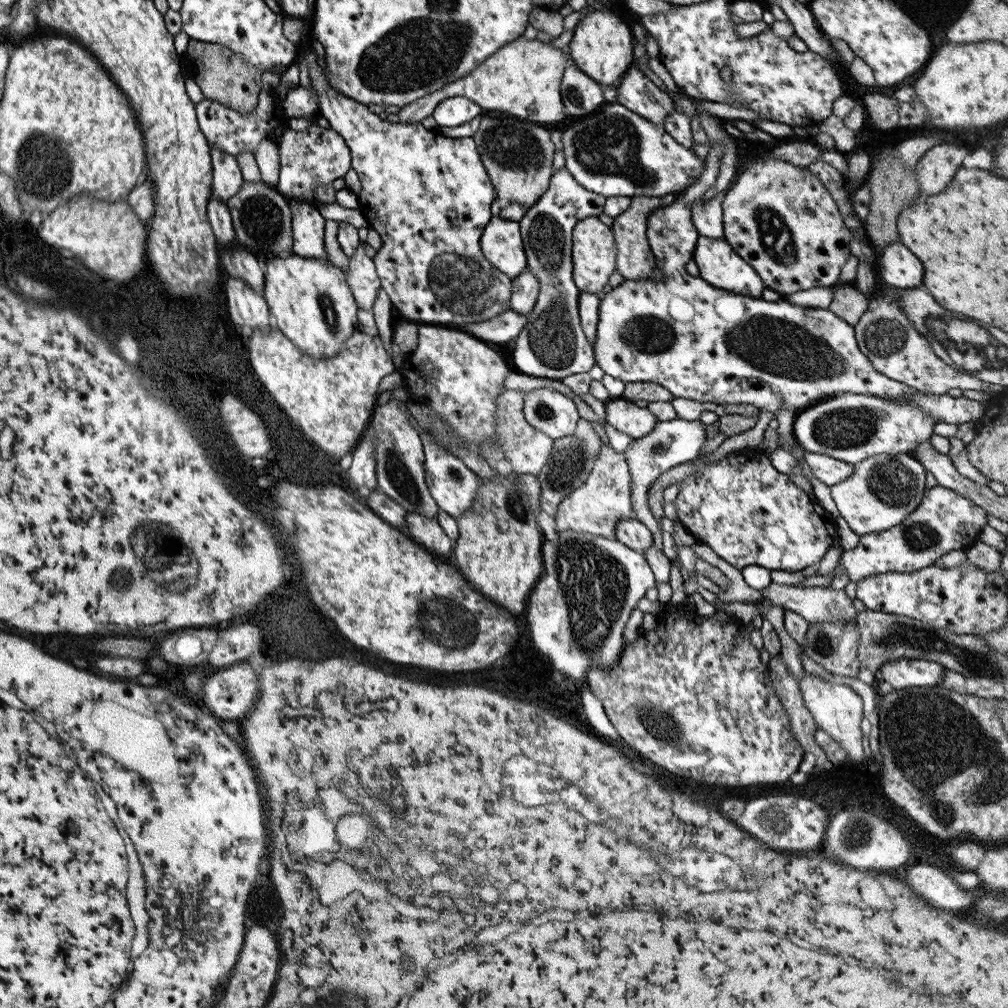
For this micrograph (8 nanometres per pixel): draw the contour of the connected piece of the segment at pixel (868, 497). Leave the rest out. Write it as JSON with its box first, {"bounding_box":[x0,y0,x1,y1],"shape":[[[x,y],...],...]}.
{"bounding_box":[831,454,927,536],"shape":[[[877,454],[876,456],[871,456],[870,458],[867,458],[866,460],[863,460],[862,462],[856,463],[853,465],[854,472],[846,478],[846,480],[840,481],[838,484],[835,484],[831,487],[831,496],[833,498],[833,501],[836,503],[836,506],[844,520],[848,523],[848,526],[850,526],[850,530],[853,530],[858,536],[862,535],[869,535],[872,533],[879,533],[885,530],[888,530],[889,528],[898,526],[910,514],[911,512],[914,512],[916,508],[918,508],[918,505],[920,504],[920,501],[922,500],[922,497],[924,496],[924,493],[927,491],[926,484],[924,481],[926,480],[926,470],[922,464],[920,464],[920,461],[916,460],[915,457],[911,454]]]}

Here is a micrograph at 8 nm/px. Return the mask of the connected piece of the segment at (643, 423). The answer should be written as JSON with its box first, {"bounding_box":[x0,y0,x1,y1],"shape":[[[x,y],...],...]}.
{"bounding_box":[605,398,660,438],"shape":[[[616,398],[605,403],[605,422],[632,438],[642,438],[660,422],[647,407],[638,407],[632,401]]]}

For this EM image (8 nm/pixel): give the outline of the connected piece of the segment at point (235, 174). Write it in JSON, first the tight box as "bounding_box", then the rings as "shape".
{"bounding_box":[209,148,244,202],"shape":[[[209,148],[214,182],[212,186],[213,195],[222,202],[226,202],[240,190],[244,182],[241,169],[234,158],[234,155],[225,153],[223,150]]]}

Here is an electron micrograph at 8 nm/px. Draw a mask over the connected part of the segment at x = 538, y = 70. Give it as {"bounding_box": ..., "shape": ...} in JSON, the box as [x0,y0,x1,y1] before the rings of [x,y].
{"bounding_box":[397,33,568,126],"shape":[[[531,33],[516,37],[501,46],[486,60],[476,65],[468,74],[457,81],[445,84],[442,88],[402,107],[397,113],[400,124],[416,124],[432,116],[441,100],[453,96],[465,96],[478,104],[485,112],[500,110],[512,117],[518,117],[541,126],[558,124],[566,119],[566,109],[560,96],[561,80],[568,66],[565,51],[551,43],[538,41]]]}

